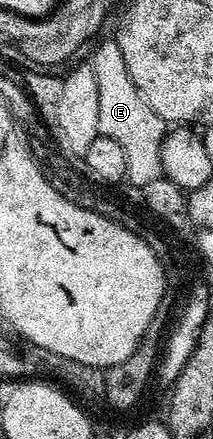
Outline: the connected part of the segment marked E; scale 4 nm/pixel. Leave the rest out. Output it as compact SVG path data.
M115 40L100 42L90 58L94 68L94 77L98 80L98 128L101 134L110 136L122 147L126 155L125 179L136 188L141 188L148 181L161 177L160 144L166 135L166 123L146 104L138 92L130 72L126 72L126 62L122 60L122 50Z

